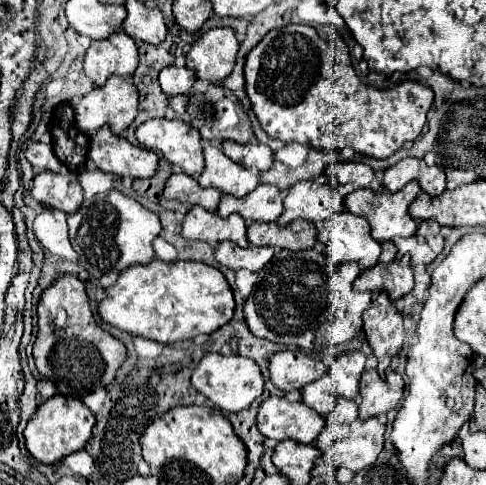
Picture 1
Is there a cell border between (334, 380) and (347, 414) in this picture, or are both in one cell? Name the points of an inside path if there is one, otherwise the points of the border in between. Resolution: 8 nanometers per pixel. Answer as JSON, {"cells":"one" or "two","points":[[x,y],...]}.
{"cells":"two","points":[[334,407],[335,401],[338,400],[338,398],[344,397],[345,399],[355,400]]}

